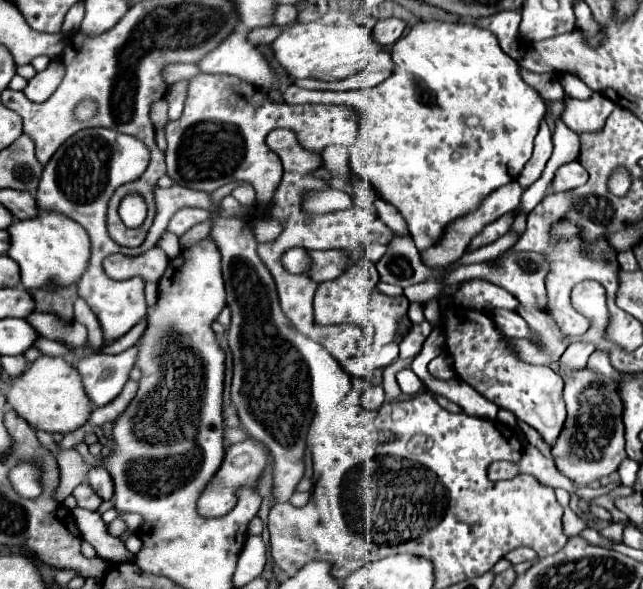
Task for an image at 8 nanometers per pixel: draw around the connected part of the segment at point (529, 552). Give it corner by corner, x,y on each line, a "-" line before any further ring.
521,547
521,549
513,549
513,553
507,553
505,559
509,559
515,565
515,563
537,559
537,553
533,549
529,549
529,547

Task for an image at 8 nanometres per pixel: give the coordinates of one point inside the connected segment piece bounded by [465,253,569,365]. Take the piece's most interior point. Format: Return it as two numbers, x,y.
523,274

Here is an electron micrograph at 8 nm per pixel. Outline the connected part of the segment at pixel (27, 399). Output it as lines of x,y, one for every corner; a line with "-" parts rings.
47,355
31,363
21,377
13,379
13,385
7,393
7,403
17,411
19,417
23,417
35,429
63,435
83,427
93,411
91,399
83,389
81,375
77,373
77,369
61,357

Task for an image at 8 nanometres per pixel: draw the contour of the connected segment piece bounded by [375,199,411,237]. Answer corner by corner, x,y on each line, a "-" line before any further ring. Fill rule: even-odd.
377,199
377,201
375,201
375,209
377,209
379,219
381,219
389,229
397,231
397,233
403,235
403,237
411,237
405,219
401,217
401,213
399,213
391,203
387,203
387,201
383,201
383,199

